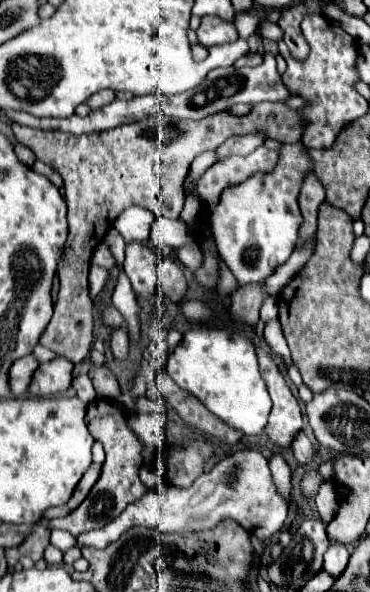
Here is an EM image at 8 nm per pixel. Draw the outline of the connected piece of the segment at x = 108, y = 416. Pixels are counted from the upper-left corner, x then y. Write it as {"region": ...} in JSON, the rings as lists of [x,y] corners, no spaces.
{"region":[[[98,398],[88,406],[88,412],[86,412],[88,430],[96,440],[100,440],[104,444],[104,452],[106,452],[102,476],[94,484],[88,498],[68,516],[50,520],[48,522],[50,528],[60,528],[60,530],[70,532],[72,536],[80,536],[82,532],[106,526],[110,520],[118,518],[120,512],[128,504],[140,500],[148,492],[148,488],[138,478],[138,470],[142,466],[142,444],[136,440],[136,436],[128,428],[128,418],[130,418],[130,414],[122,406],[118,406],[114,398]]]}

